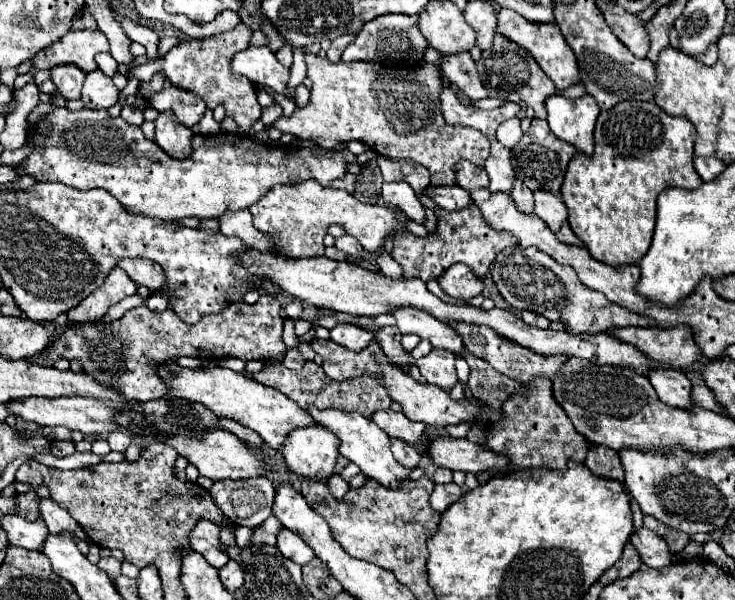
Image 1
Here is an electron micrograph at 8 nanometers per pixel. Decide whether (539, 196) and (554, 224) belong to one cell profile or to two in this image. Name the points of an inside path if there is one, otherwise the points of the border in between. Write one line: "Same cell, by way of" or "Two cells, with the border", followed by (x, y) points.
Same cell, by way of (549, 208)

